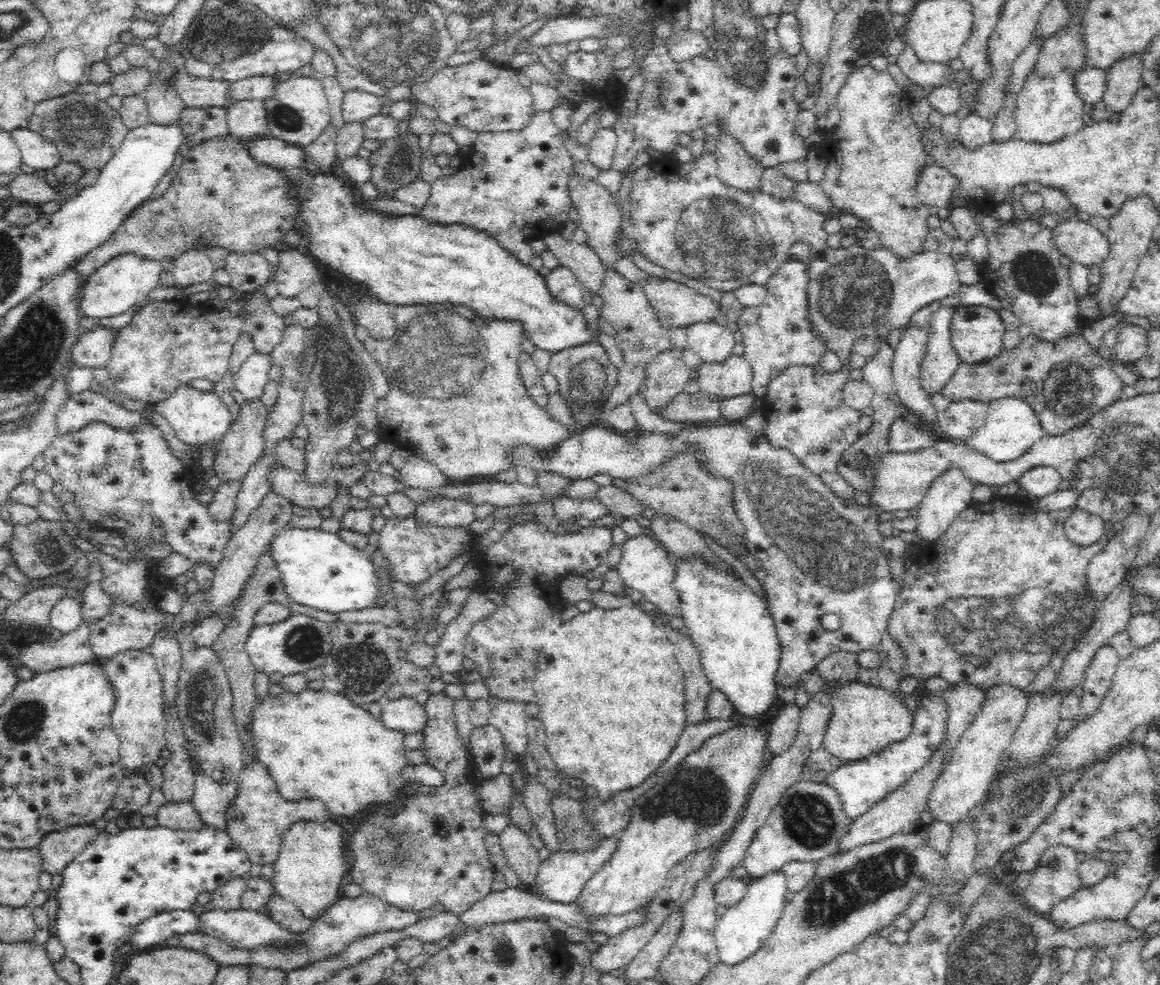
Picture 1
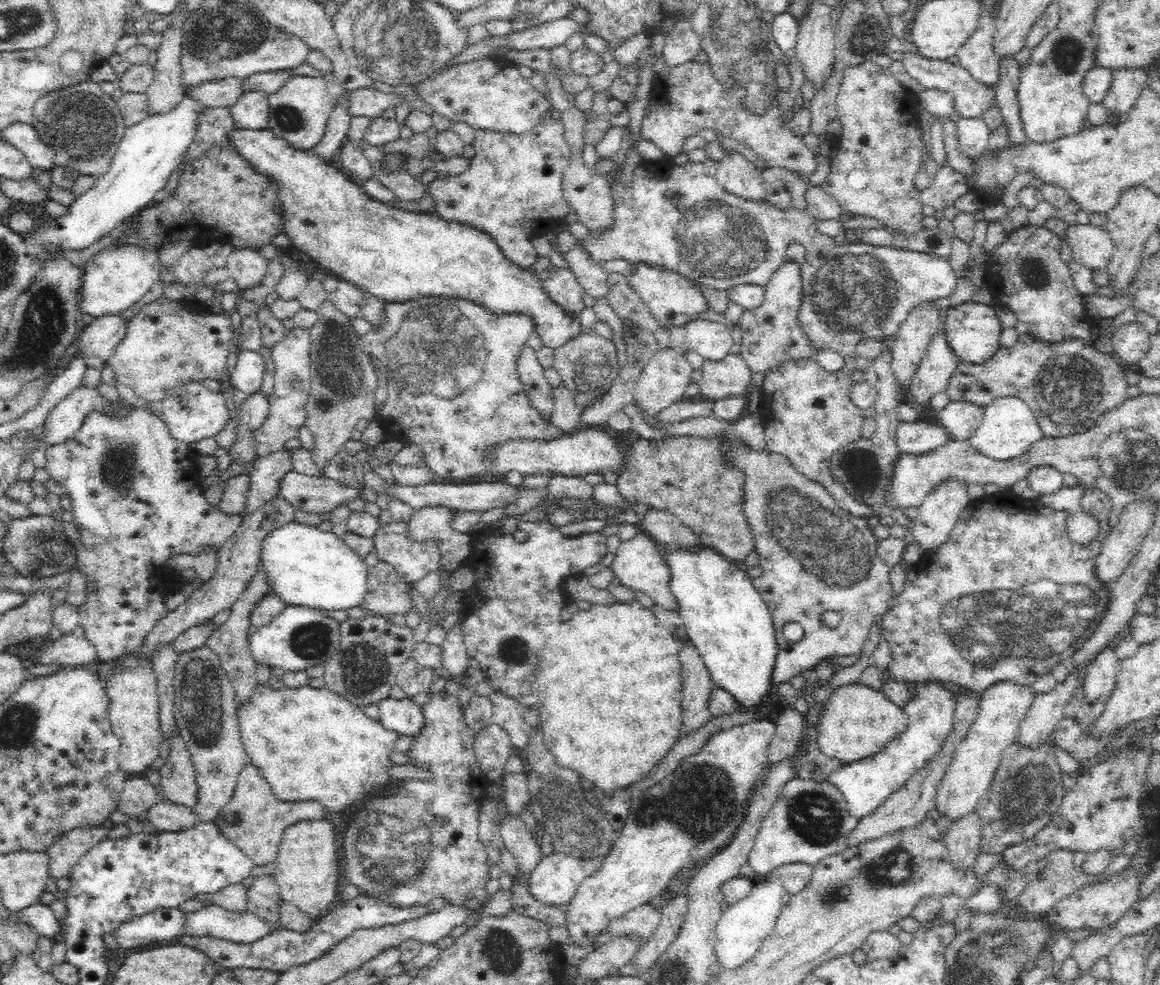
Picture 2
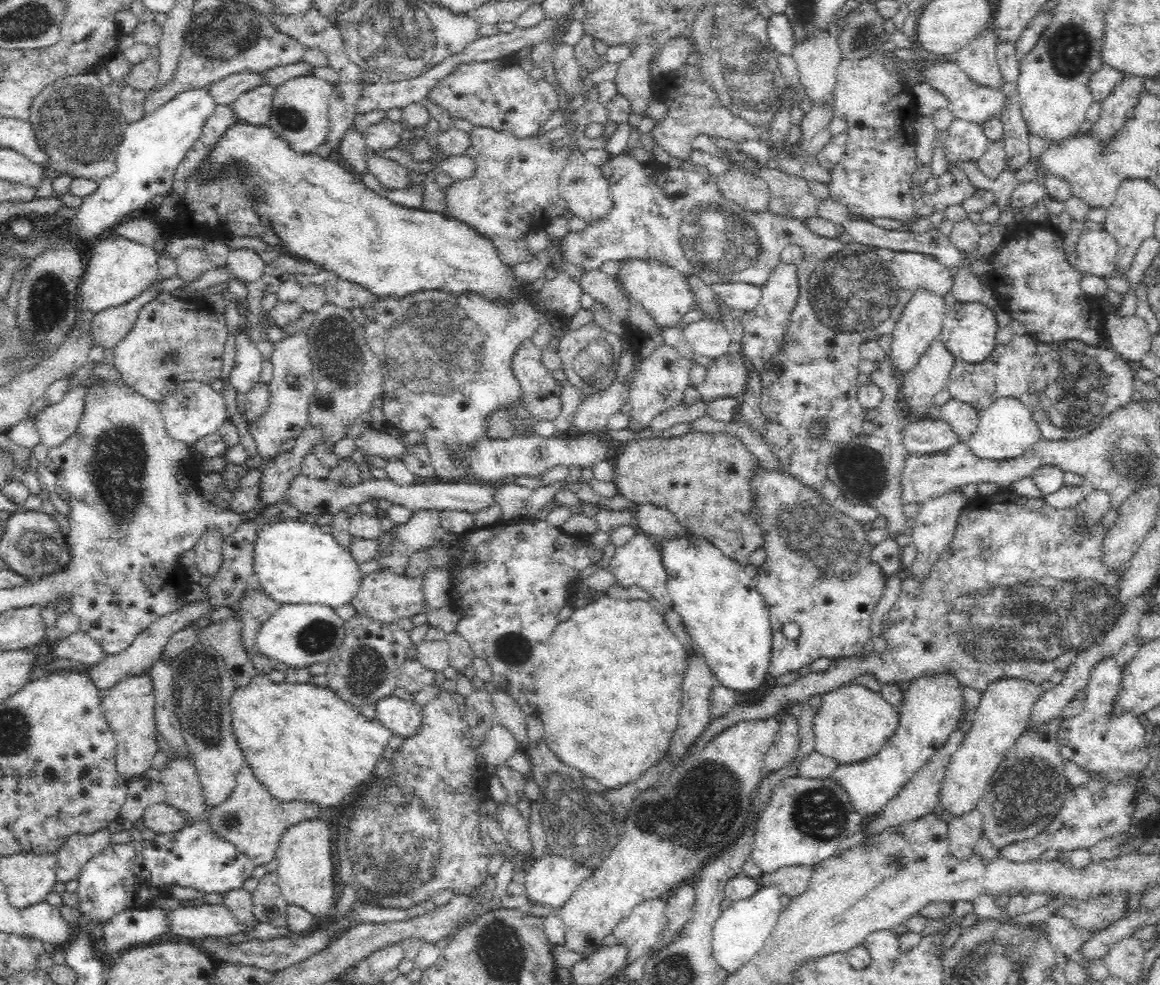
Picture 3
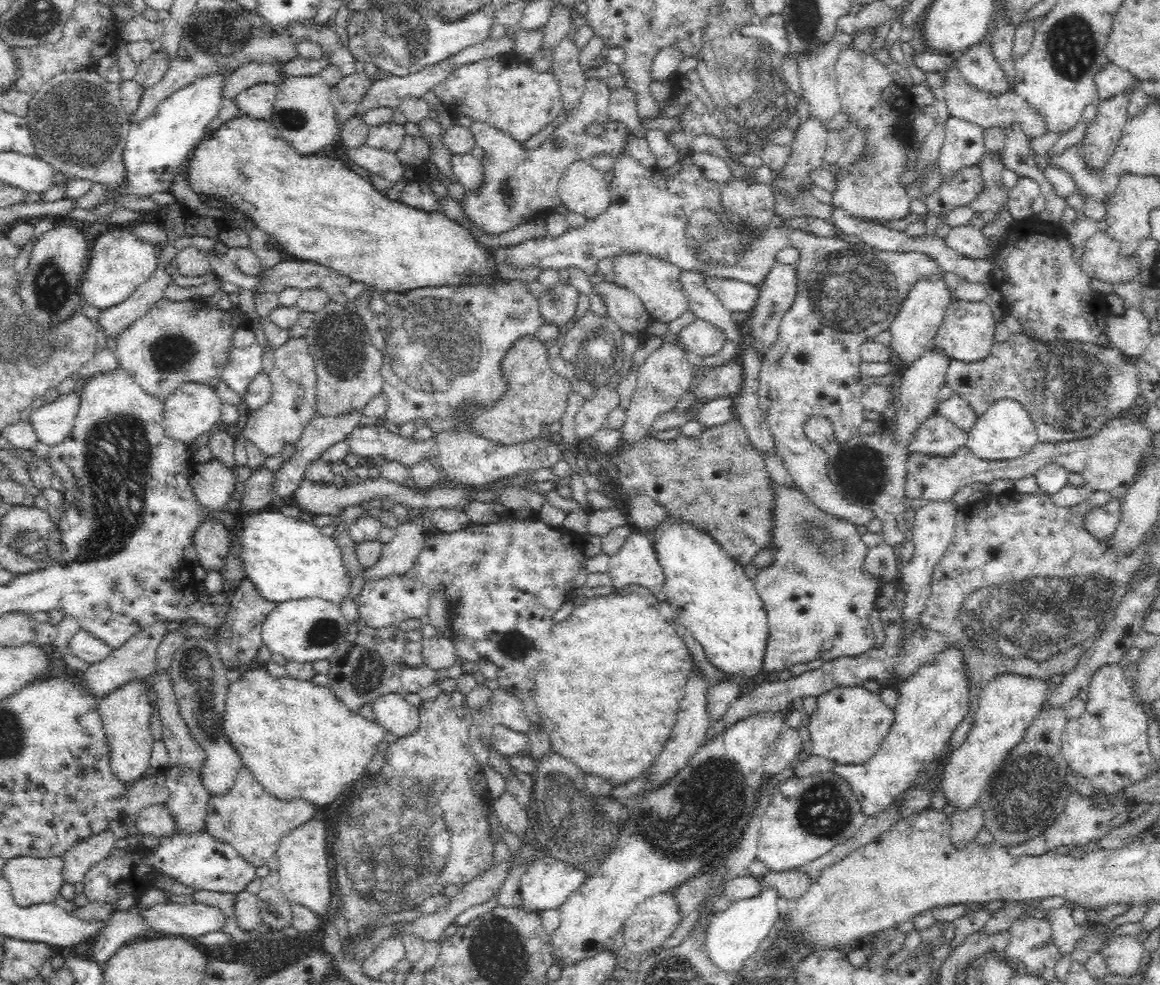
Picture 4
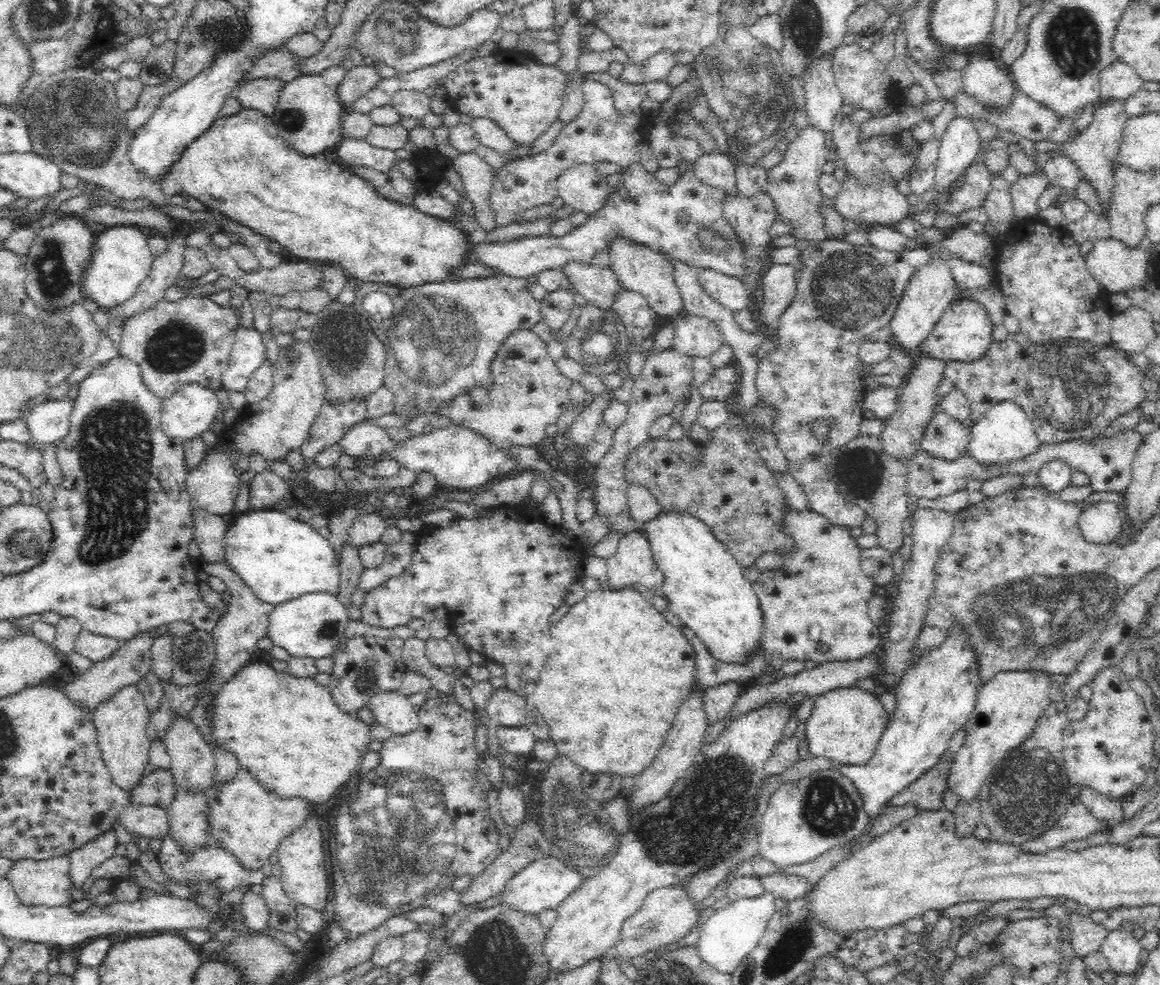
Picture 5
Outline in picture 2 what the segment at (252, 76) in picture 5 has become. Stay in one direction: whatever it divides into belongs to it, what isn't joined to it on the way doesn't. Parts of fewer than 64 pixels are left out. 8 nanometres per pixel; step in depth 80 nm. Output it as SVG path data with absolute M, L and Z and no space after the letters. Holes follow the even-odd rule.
M228 77L202 83L198 89L190 89L185 93L200 100L208 108L230 108L245 91L244 79Z

